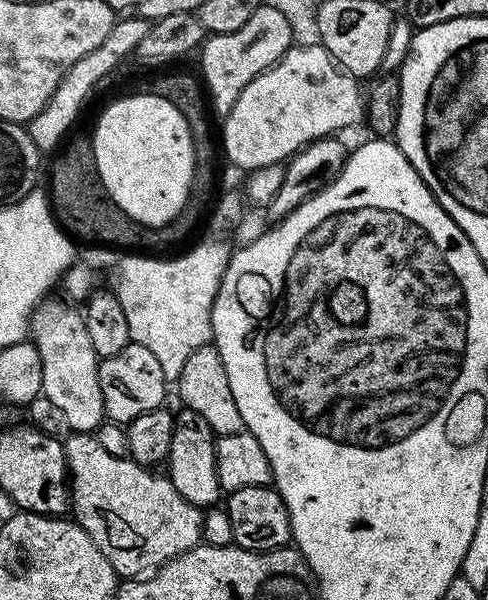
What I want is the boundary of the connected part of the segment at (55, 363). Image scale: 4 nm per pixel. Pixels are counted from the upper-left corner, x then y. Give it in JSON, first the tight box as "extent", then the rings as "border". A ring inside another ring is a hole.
{"extent":[30,301,104,432],"border":[[[57,301],[44,302],[31,316],[30,338],[38,347],[42,361],[42,394],[61,413],[72,432],[94,432],[104,422],[104,400],[99,379],[100,358],[90,342],[82,312],[72,304]]]}

